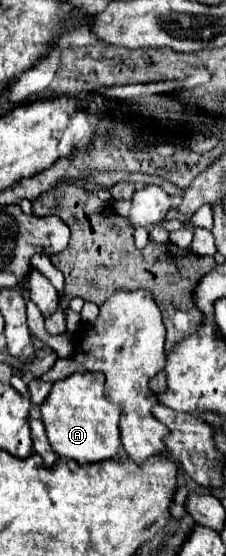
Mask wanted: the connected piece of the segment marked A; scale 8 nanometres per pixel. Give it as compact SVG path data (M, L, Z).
M76 372L54 382L48 398L42 404L42 420L48 440L58 456L72 458L78 464L102 462L118 458L120 450L120 404L108 400L102 372Z

